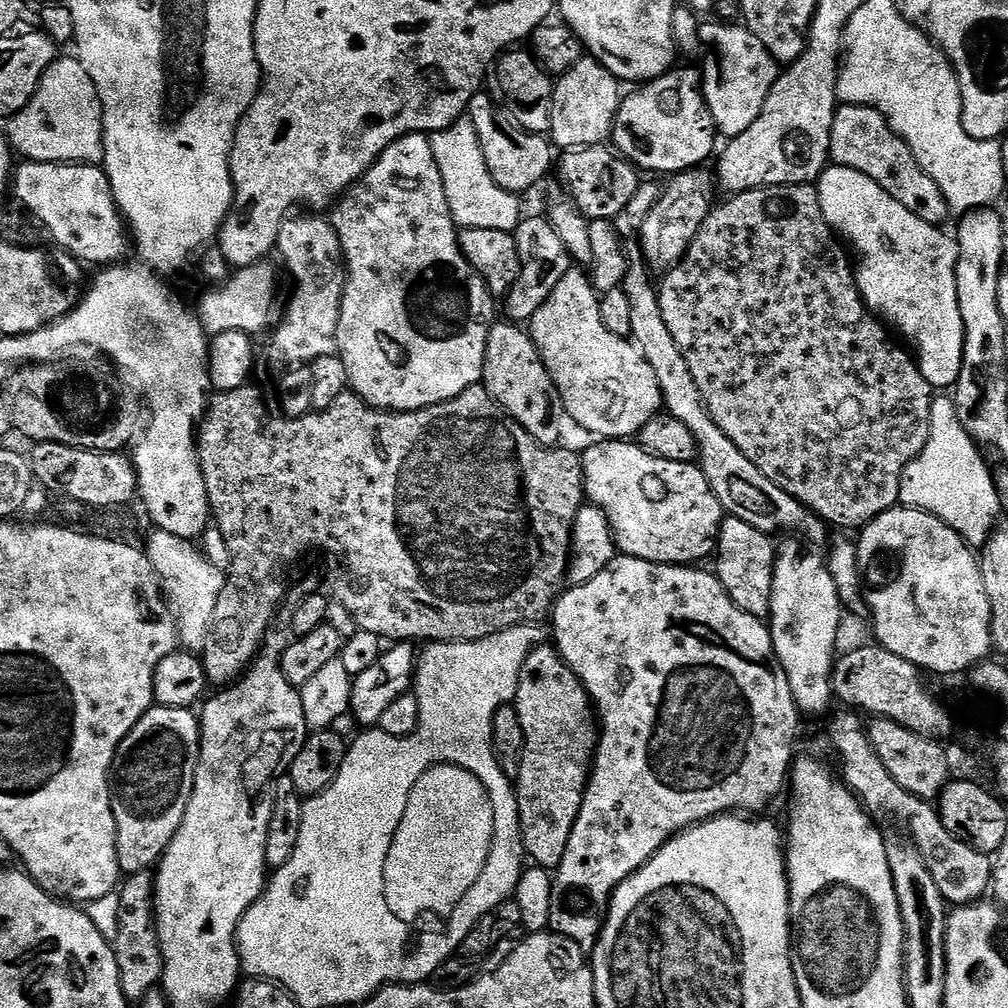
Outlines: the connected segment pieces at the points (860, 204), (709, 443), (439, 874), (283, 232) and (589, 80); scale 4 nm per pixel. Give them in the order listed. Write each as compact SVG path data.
M829 166L824 169L818 181L820 190L820 205L822 206L822 214L826 218L826 222L832 227L833 232L841 241L852 243L851 251L860 255L860 265L855 265L856 284L860 287L860 297L864 300L864 304L868 307L868 311L873 316L879 318L885 325L897 328L910 343L916 347L914 351L914 359L920 366L920 372L926 378L926 382L930 382L933 389L948 390L955 385L960 378L962 370L962 362L964 361L964 323L962 322L962 310L958 310L958 282L956 281L956 253L957 249L950 243L946 237L940 233L941 229L934 224L922 222L922 218L918 218L918 214L910 214L910 210L906 210L906 206L902 206L902 202L894 202L894 198L890 198L890 194L886 194L886 190L882 190L882 186L878 186L878 182L874 182L874 178L866 178L866 174L862 174L858 170L850 170L849 168L841 168L839 166Z
M634 238L630 241L627 239L624 253L627 256L627 272L621 288L630 303L631 339L658 377L667 413L678 418L678 422L690 426L690 434L694 434L696 439L698 467L706 482L710 482L721 508L728 516L742 518L742 522L750 522L750 526L765 534L788 532L784 534L799 534L801 537L809 536L812 540L818 539L826 531L820 517L808 511L793 496L774 486L774 482L770 482L770 478L766 478L766 474L762 474L762 470L758 470L758 466L754 466L754 462L750 462L750 458L746 458L746 454L742 454L742 450L738 450L738 446L734 446L734 442L730 442L726 434L722 434L722 430L705 407L686 360L662 318L659 293L654 282L652 284L650 280L652 276L639 241Z
M438 764L435 768L424 772L418 782L412 787L410 798L406 802L406 814L402 814L398 830L392 839L390 850L386 854L386 866L384 867L384 893L386 894L386 906L391 912L398 917L399 920L405 922L413 922L423 917L432 908L448 908L448 904L452 904L452 900L456 900L456 896L460 896L460 892L464 892L464 888L468 888L468 884L472 884L472 876L476 876L476 872L480 872L480 864L484 864L484 848L488 848L488 821L492 819L492 803L488 798L488 792L478 782L476 776L470 774L465 768L456 768L453 764Z
M320 214L289 215L280 228L276 248L296 285L280 329L272 336L272 360L286 366L312 366L323 356L337 355L336 335L344 293L346 265L342 242L331 219Z
M582 58L569 72L555 81L552 90L552 130L550 140L557 149L575 150L578 148L594 148L603 145L612 135L612 124L620 109L622 99L621 81L610 74L600 63L591 58Z

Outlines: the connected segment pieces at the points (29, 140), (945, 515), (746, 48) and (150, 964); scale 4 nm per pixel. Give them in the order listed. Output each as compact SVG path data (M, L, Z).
M58 58L51 64L47 70L44 71L44 77L40 79L40 89L34 94L34 98L30 98L30 102L18 115L11 117L7 121L6 133L8 139L11 141L11 147L17 153L19 151L24 155L25 161L37 160L38 162L46 162L47 164L95 164L99 165L104 158L104 108L100 104L100 95L94 86L94 82L90 78L90 74L86 74L84 67L80 65L79 59L71 58L72 60L64 60Z
M937 395L932 401L930 438L922 454L906 466L900 479L900 504L937 516L953 528L965 544L982 545L993 531L992 523L1001 511L993 471L988 470L987 462L980 455L981 449L958 418L953 397Z
M740 22L708 24L700 32L700 40L708 51L702 67L704 105L710 110L721 137L731 138L742 134L742 130L750 130L758 114L762 114L762 106L766 106L766 98L782 71L781 65L776 63L770 50L766 50L766 46L754 38L751 30Z
M151 871L134 872L123 877L118 898L118 934L110 941L118 962L118 978L122 994L129 1002L139 1002L164 979L164 959L156 933L154 897L156 877Z

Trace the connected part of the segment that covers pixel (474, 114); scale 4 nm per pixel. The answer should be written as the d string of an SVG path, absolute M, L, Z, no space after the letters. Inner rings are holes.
M484 90L477 92L475 98L468 103L467 111L478 134L478 142L482 146L482 158L486 158L490 178L494 178L494 182L498 182L502 190L525 194L524 192L530 191L551 168L553 171L553 145L541 133L527 132L525 128L518 126L518 122L513 120L511 114L499 103L496 105L486 92Z

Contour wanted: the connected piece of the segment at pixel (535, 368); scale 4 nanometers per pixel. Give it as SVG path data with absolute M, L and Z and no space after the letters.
M493 323L488 331L483 387L488 389L506 415L512 420L517 420L539 444L559 445L563 441L560 439L564 436L564 422L566 423L559 391L529 333L519 323L503 323Z

